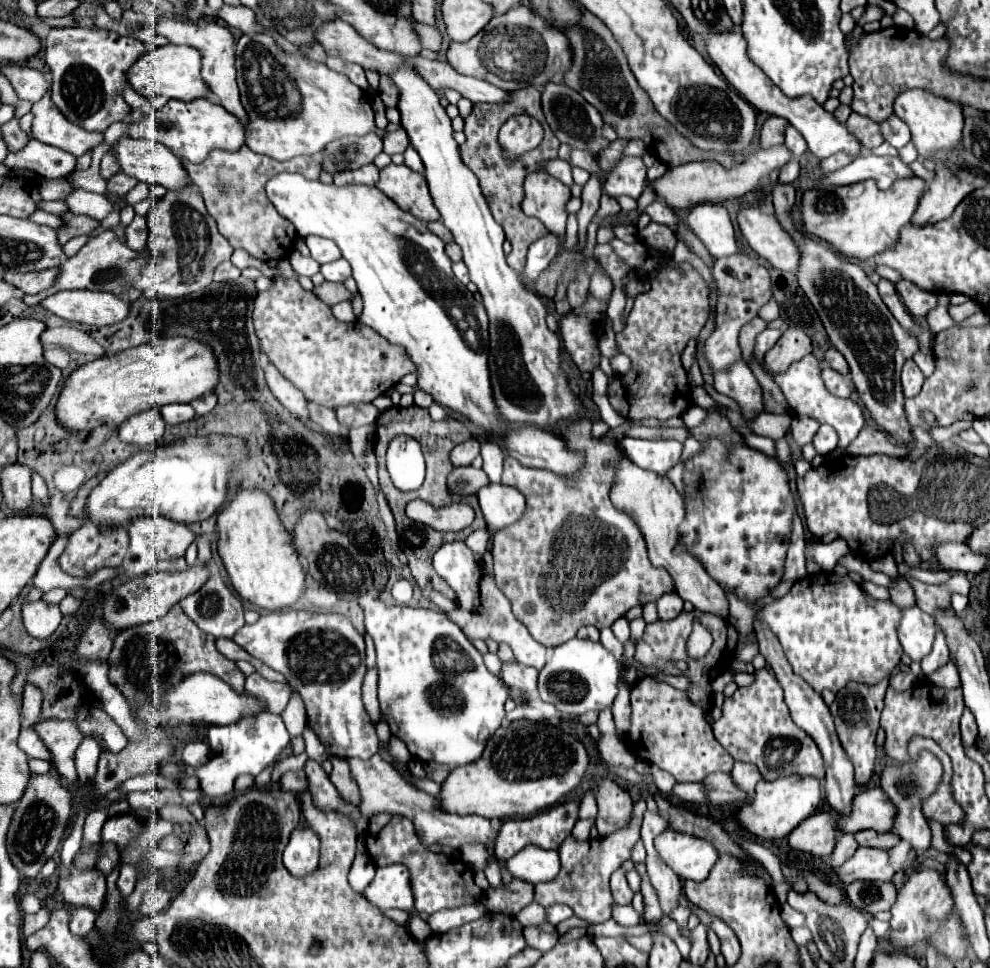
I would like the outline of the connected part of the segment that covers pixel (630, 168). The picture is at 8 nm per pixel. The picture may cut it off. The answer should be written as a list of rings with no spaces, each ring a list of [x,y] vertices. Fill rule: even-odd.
[[[623,156],[619,166],[607,176],[603,192],[613,198],[631,196],[637,200],[645,184],[647,184],[647,174],[645,174],[643,160],[633,158],[633,156]]]

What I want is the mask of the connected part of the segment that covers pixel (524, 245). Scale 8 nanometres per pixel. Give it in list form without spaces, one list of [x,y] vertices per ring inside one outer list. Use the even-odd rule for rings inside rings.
[[[529,86],[527,90],[517,90],[513,92],[513,100],[505,102],[505,104],[475,104],[473,112],[465,118],[465,136],[467,142],[461,146],[461,158],[463,162],[475,172],[475,176],[481,182],[483,194],[491,196],[489,198],[489,208],[495,216],[495,220],[505,228],[505,236],[507,240],[511,240],[511,254],[509,254],[509,266],[515,272],[521,272],[525,266],[525,254],[527,248],[541,236],[547,234],[547,228],[537,222],[535,218],[529,218],[521,212],[521,196],[523,196],[523,178],[527,176],[527,172],[537,172],[539,170],[539,162],[557,158],[557,148],[559,148],[559,140],[555,138],[555,134],[551,132],[549,124],[545,122],[545,114],[541,110],[541,94],[537,92],[537,88]],[[515,114],[531,114],[533,118],[539,120],[539,124],[545,130],[543,142],[535,148],[529,150],[527,154],[523,154],[523,158],[515,158],[515,162],[507,162],[507,158],[503,158],[503,148],[499,146],[499,130],[503,126],[503,122],[507,122],[511,116]]]

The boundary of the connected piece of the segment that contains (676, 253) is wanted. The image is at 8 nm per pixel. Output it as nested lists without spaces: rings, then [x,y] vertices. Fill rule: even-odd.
[[[678,239],[677,246],[673,251],[673,258],[676,263],[687,262],[691,264],[702,276],[702,278],[708,284],[710,289],[709,293],[709,301],[711,301],[711,288],[712,288],[712,274],[708,267],[705,265],[703,260],[699,258],[697,255],[693,254],[684,244],[682,240]]]

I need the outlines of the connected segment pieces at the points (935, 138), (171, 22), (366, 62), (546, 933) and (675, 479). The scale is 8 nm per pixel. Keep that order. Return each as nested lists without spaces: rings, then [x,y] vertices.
[[[907,90],[907,92],[901,92],[899,98],[895,98],[893,110],[909,126],[911,136],[913,136],[913,144],[917,146],[921,156],[933,160],[933,152],[943,150],[951,164],[959,162],[955,156],[951,156],[951,148],[955,144],[959,144],[959,138],[961,138],[963,104],[951,102],[947,98],[935,98],[931,94],[931,90]]]
[[[163,16],[153,18],[153,26],[155,26],[157,34],[163,34],[171,44],[185,44],[185,46],[191,46],[191,48],[197,48],[203,52],[203,64],[205,64],[203,80],[207,82],[211,92],[219,98],[221,106],[227,112],[235,114],[243,126],[247,126],[247,114],[241,106],[239,88],[235,82],[235,66],[233,66],[235,64],[235,40],[233,40],[233,34],[229,32],[229,28],[219,26],[217,22],[207,22],[205,26],[201,26],[201,24],[183,22],[177,18],[163,18]]]
[[[339,18],[323,22],[319,30],[315,30],[315,38],[323,44],[327,54],[337,54],[363,68],[377,70],[379,74],[389,74],[401,62],[397,54],[371,46],[365,38],[355,32],[355,28],[351,28]]]
[[[551,924],[523,928],[523,936],[525,936],[527,946],[531,946],[535,950],[541,950],[541,952],[551,950],[559,940],[559,934],[557,934],[555,926],[551,926]]]
[[[679,464],[675,466],[671,472],[669,472],[669,480],[675,484],[675,488],[679,490],[681,496],[685,496],[685,482],[683,482],[683,472],[685,472],[685,466]]]

